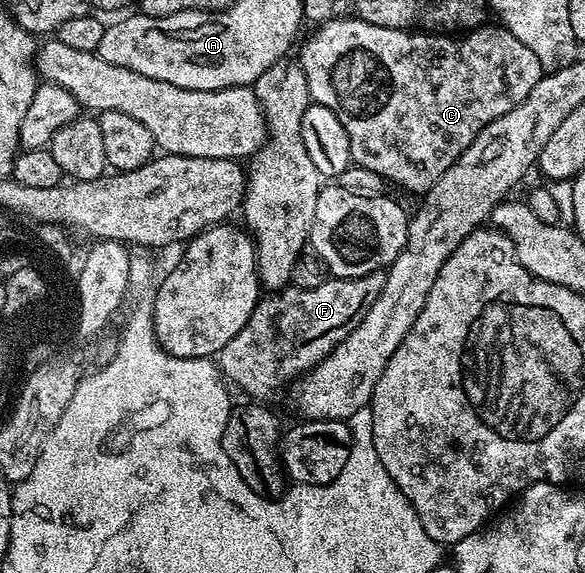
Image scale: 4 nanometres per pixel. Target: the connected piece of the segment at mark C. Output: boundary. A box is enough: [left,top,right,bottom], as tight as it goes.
[298,17,542,192]

